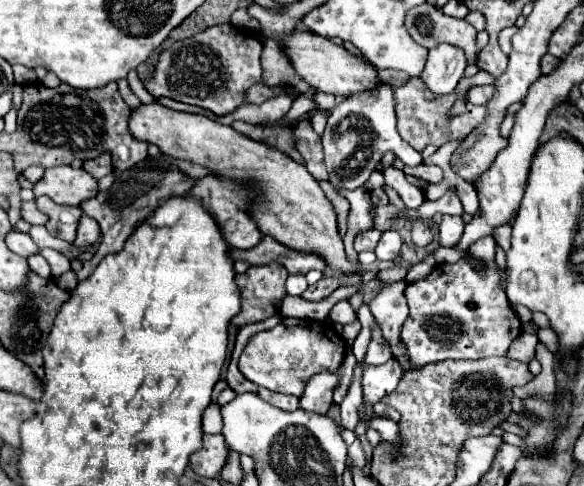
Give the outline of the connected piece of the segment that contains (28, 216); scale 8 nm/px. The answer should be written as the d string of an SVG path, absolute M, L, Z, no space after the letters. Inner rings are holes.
M24 201L22 203L22 219L26 219L30 225L46 225L48 215L38 211L36 201Z

